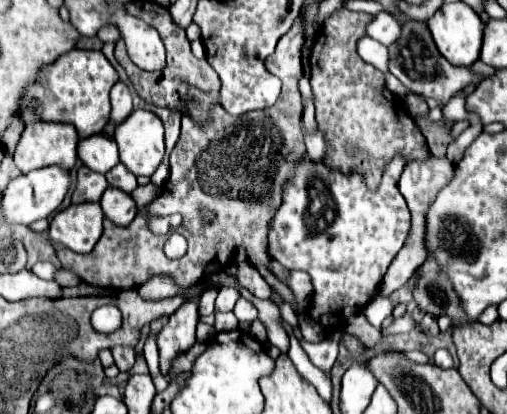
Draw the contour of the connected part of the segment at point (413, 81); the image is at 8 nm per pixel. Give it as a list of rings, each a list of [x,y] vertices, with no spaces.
[[[407,19],[407,21],[401,25],[401,35],[399,35],[399,39],[389,45],[389,71],[407,87],[407,91],[417,93],[417,95],[423,95],[425,99],[435,97],[435,99],[439,99],[439,101],[443,101],[443,103],[447,103],[453,95],[457,95],[467,83],[481,79],[481,77],[475,77],[475,75],[471,73],[471,69],[467,69],[467,67],[453,67],[453,65],[437,51],[435,41],[433,41],[433,37],[429,35],[427,23],[425,23],[425,21],[411,21],[411,19]]]

